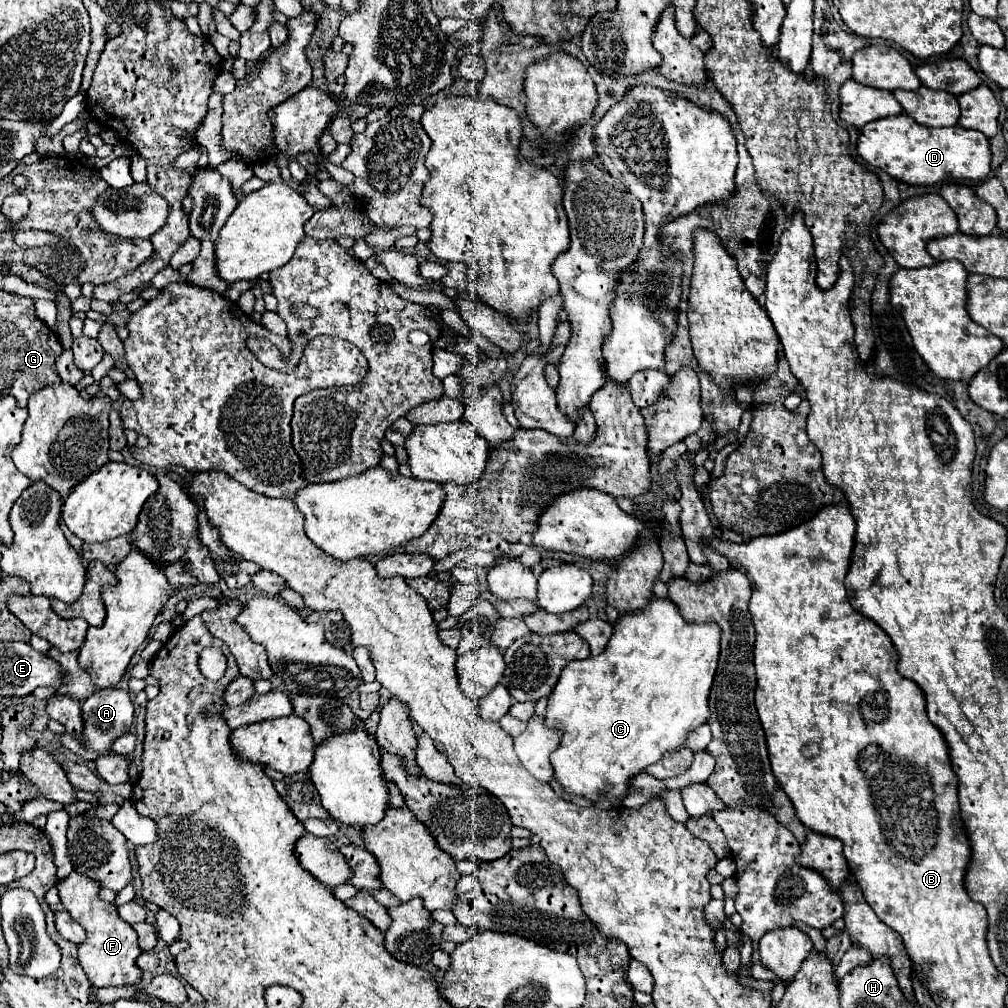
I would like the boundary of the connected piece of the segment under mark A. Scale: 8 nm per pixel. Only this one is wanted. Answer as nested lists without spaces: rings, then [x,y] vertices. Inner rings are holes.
[[[107,689],[95,691],[81,705],[85,719],[85,737],[87,747],[105,753],[111,743],[125,735],[134,719],[134,704],[129,691],[125,689]]]

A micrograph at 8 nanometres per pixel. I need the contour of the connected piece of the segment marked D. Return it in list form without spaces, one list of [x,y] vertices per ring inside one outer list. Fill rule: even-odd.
[[[905,113],[867,123],[859,131],[857,153],[871,167],[885,171],[907,185],[933,185],[945,177],[981,181],[991,171],[991,149],[983,133],[959,125],[943,129],[925,127]]]

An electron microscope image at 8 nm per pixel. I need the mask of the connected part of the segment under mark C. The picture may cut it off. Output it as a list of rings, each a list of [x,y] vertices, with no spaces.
[[[651,599],[649,607],[627,613],[613,625],[613,637],[601,655],[571,661],[561,671],[545,713],[545,725],[561,731],[561,743],[551,753],[551,765],[563,791],[589,801],[623,799],[635,775],[661,761],[665,753],[685,747],[685,737],[709,719],[707,699],[717,669],[719,639],[721,629],[717,625],[687,625],[669,599]]]

